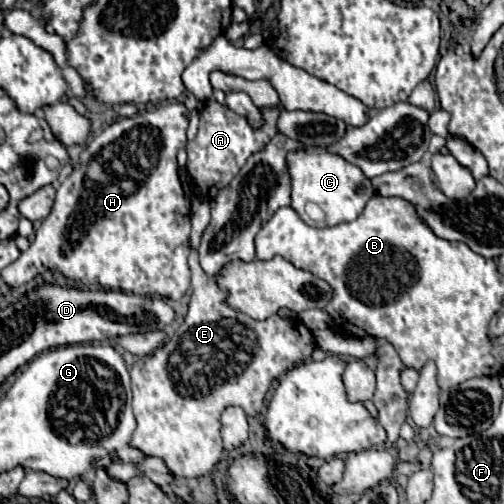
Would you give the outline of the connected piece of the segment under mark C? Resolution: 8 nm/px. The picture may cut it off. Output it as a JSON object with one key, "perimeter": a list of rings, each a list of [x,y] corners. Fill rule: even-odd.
{"perimeter":[[[308,147],[308,151],[296,151],[296,153],[290,153],[288,155],[288,169],[290,169],[290,175],[292,175],[292,209],[312,227],[332,227],[332,225],[338,225],[338,223],[346,223],[346,221],[354,221],[362,215],[366,203],[372,199],[374,195],[374,189],[372,189],[372,183],[366,175],[362,175],[362,171],[358,171],[358,167],[346,163],[342,157],[338,155],[330,155],[324,147]],[[306,203],[314,203],[318,205],[324,213],[326,213],[326,219],[322,223],[318,221],[312,221],[310,215],[306,213]]]}

